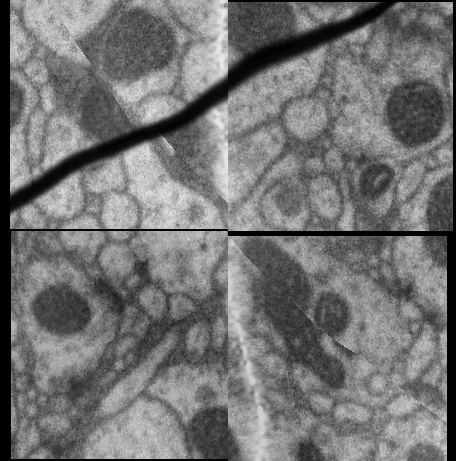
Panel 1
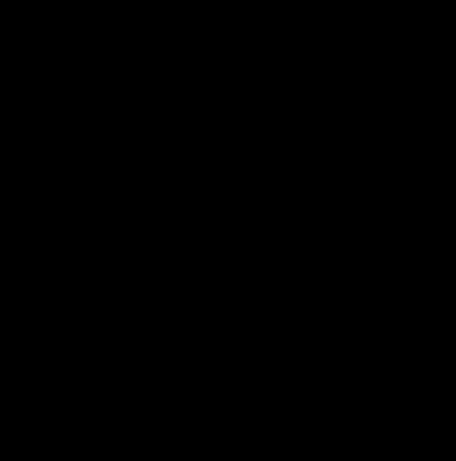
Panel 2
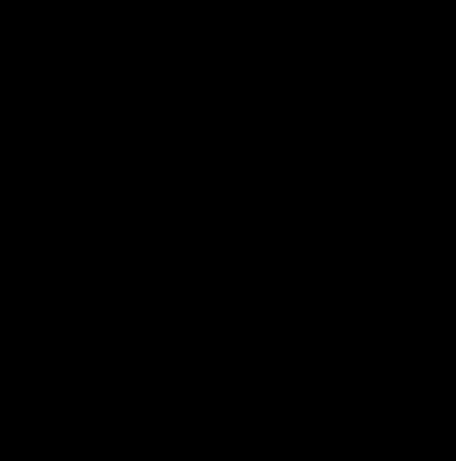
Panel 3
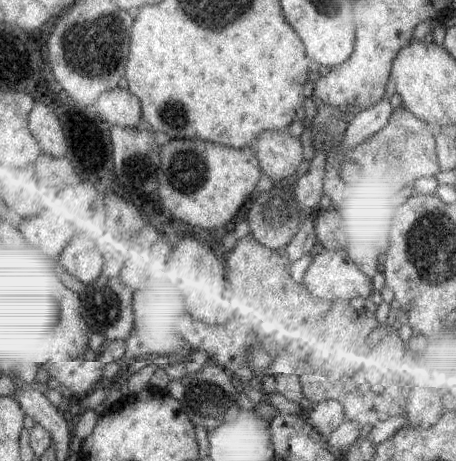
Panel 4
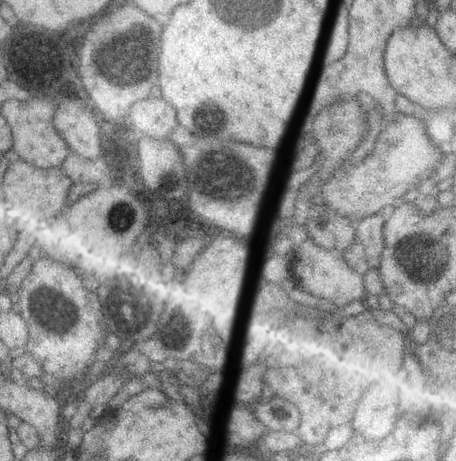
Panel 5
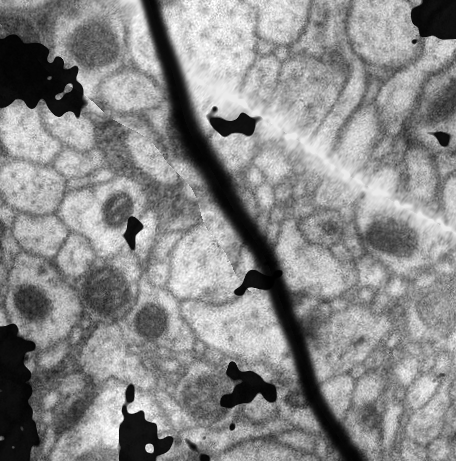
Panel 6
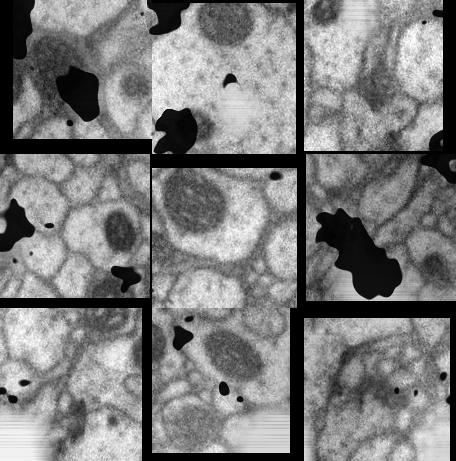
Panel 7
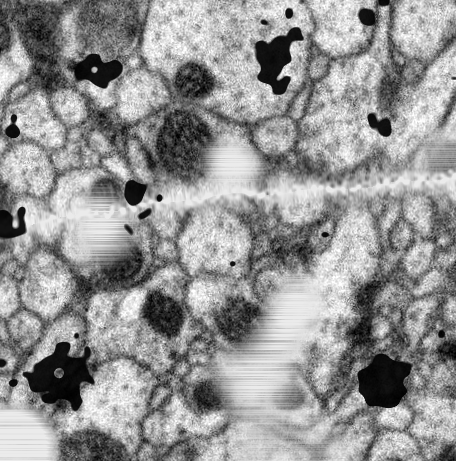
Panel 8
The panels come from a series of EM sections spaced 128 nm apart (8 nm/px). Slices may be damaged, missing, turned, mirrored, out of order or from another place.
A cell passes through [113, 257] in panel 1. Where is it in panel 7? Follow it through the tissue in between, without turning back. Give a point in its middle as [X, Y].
[73, 281]

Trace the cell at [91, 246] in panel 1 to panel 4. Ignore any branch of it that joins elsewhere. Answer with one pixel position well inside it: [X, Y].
[51, 233]

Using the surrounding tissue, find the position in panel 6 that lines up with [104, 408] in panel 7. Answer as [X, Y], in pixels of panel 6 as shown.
[109, 378]

